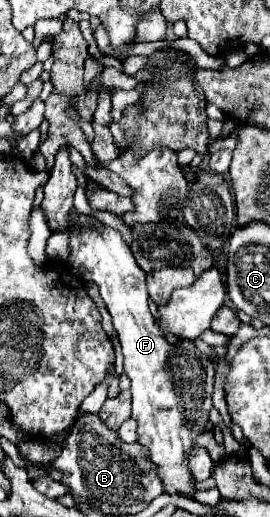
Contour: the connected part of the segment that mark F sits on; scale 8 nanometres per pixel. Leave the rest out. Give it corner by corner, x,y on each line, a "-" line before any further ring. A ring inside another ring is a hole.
108,226
88,228
74,232
70,238
70,266
82,280
92,280
100,288
100,296
106,302
108,312
112,314
114,330
120,336
122,354
124,354
124,372
130,378
132,392
132,418
138,422
138,442
148,448
150,460
158,468
158,478
164,484
166,494
178,494
184,498
192,498
196,492
196,480
188,466
188,458
196,446
196,438
206,432
206,424
210,420
208,412
212,410
212,390
214,390
214,366
196,366
196,346
192,340
178,338
170,344
166,334
156,324
150,308
148,308
148,290
146,290
146,274
140,270
130,248
122,240
120,232

